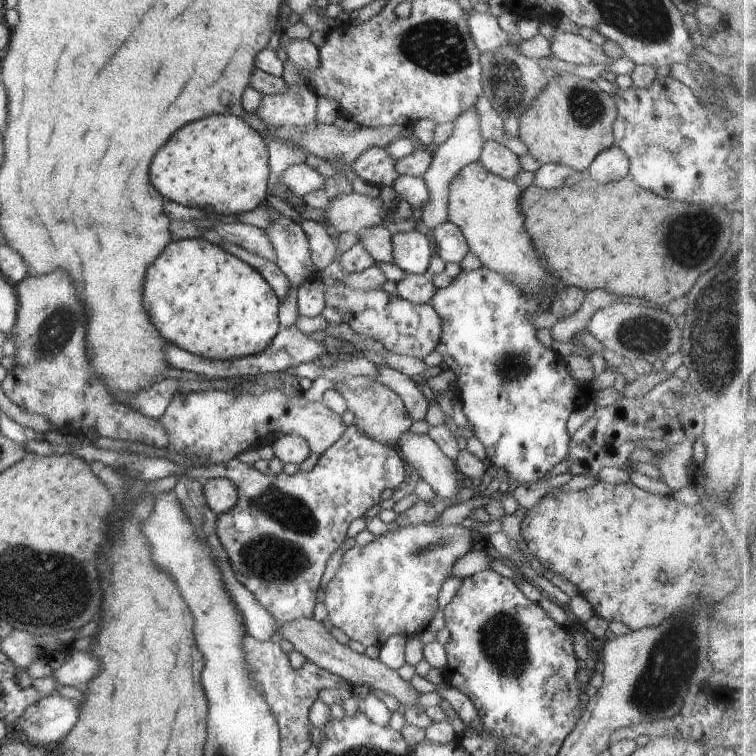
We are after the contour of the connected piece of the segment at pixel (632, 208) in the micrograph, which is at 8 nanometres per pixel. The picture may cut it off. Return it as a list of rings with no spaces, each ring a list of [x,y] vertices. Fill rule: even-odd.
[[[587,176],[580,184],[556,188],[556,190],[544,190],[544,188],[530,185],[525,188],[522,196],[520,196],[520,212],[524,214],[524,228],[528,232],[528,236],[532,238],[532,246],[537,248],[537,252],[540,252],[537,255],[544,256],[544,260],[548,264],[546,266],[548,274],[552,274],[552,278],[558,278],[564,286],[572,286],[584,291],[596,288],[615,294],[620,299],[642,299],[648,304],[659,308],[666,308],[672,300],[676,300],[684,296],[684,294],[687,295],[688,291],[694,286],[694,282],[698,280],[698,277],[704,274],[704,272],[708,272],[712,266],[716,266],[720,256],[729,247],[731,235],[733,234],[731,227],[724,226],[718,218],[712,216],[712,212],[708,214],[700,206],[694,206],[690,206],[690,204],[684,201],[675,201],[658,196],[636,184],[629,176],[610,184],[598,184],[590,176]]]

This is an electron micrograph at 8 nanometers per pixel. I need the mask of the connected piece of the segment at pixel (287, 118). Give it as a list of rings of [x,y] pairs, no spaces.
[[[306,84],[288,85],[288,90],[277,95],[263,95],[260,100],[260,106],[256,109],[255,114],[266,122],[271,128],[280,128],[286,125],[306,126],[317,120],[316,104],[317,94]]]

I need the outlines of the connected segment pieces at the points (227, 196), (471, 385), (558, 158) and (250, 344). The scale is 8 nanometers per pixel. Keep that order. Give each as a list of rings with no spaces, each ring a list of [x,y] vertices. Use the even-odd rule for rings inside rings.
[[[216,115],[172,134],[150,164],[150,182],[166,200],[228,216],[250,212],[264,202],[270,172],[268,146],[262,136],[240,117]]]
[[[480,266],[476,270],[466,272],[462,270],[460,274],[454,277],[454,280],[444,288],[436,288],[436,294],[432,296],[432,300],[428,302],[430,306],[434,307],[434,310],[440,316],[442,322],[442,336],[440,342],[444,346],[444,350],[449,354],[452,361],[458,365],[458,374],[454,381],[454,386],[458,388],[458,396],[460,403],[462,404],[462,410],[468,419],[469,425],[473,429],[474,435],[484,445],[487,458],[491,464],[498,466],[506,473],[506,477],[512,478],[522,485],[534,484],[538,480],[547,479],[549,471],[554,468],[559,462],[562,462],[568,456],[568,446],[570,446],[570,435],[566,430],[566,422],[568,416],[574,410],[578,409],[576,405],[576,397],[580,392],[581,384],[578,383],[575,378],[572,378],[566,364],[562,361],[561,357],[555,353],[552,348],[546,347],[536,337],[536,328],[530,323],[530,318],[539,314],[542,311],[543,303],[551,303],[552,300],[542,298],[542,294],[538,296],[530,296],[528,292],[520,292],[520,288],[516,288],[516,284],[512,284],[508,280],[508,276],[502,276],[500,272],[494,272],[489,268]]]
[[[559,73],[549,76],[549,81],[540,90],[540,94],[519,116],[518,138],[527,146],[528,154],[534,160],[540,160],[543,163],[558,163],[586,173],[588,166],[600,152],[614,146],[613,126],[616,117],[615,100],[602,91],[594,80],[585,77],[584,74]]]
[[[208,237],[170,241],[148,266],[144,308],[166,341],[208,360],[260,354],[279,331],[279,298],[268,282]]]

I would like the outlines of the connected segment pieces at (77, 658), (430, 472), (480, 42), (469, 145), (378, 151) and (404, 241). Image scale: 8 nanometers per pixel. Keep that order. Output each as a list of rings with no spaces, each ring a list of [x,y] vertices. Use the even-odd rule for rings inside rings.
[[[73,651],[67,655],[65,662],[57,670],[52,670],[57,686],[77,686],[86,684],[88,678],[96,676],[100,672],[100,662],[94,658],[94,654],[88,652]]]
[[[410,430],[400,436],[395,445],[408,468],[414,468],[444,500],[456,498],[461,487],[457,485],[456,464],[438,448],[428,434],[414,434]]]
[[[473,10],[466,11],[466,16],[468,16],[468,20],[466,20],[468,32],[480,52],[494,52],[504,44],[512,44],[513,41],[517,43],[512,35],[500,28],[496,17],[490,13]]]
[[[472,106],[472,108],[466,108],[460,116],[454,118],[454,128],[450,138],[438,146],[438,150],[432,155],[430,168],[428,168],[422,176],[424,182],[426,182],[426,188],[428,188],[430,196],[419,220],[424,222],[429,231],[432,230],[432,228],[438,228],[440,224],[446,222],[451,182],[456,178],[457,172],[460,172],[462,168],[473,162],[479,162],[484,143],[485,140],[482,138],[480,132],[480,118],[478,118],[478,114],[476,114],[474,106]]]
[[[369,148],[360,154],[351,166],[353,174],[360,176],[362,180],[377,187],[382,184],[392,187],[394,180],[399,177],[394,164],[396,161],[386,148]]]
[[[415,229],[396,232],[392,236],[392,264],[407,274],[427,274],[433,249],[433,241],[427,234]]]

